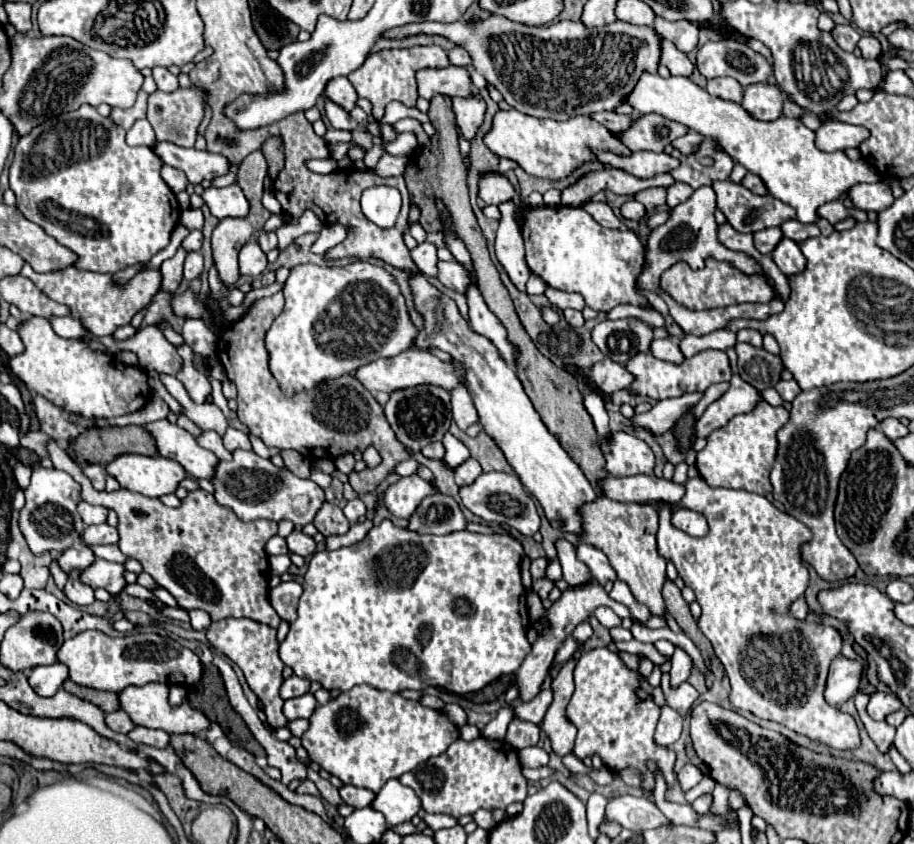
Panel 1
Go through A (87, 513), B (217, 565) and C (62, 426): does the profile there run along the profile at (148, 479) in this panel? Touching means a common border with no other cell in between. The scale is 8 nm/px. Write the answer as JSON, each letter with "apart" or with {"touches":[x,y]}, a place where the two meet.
{"A":"apart","B":{"touches":[138,493]},"C":"apart"}

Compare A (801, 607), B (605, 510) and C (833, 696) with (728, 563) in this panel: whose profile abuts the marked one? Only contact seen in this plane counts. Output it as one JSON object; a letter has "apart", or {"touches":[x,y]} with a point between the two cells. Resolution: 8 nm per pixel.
{"A":{"touches":[790,607]},"B":{"touches":[656,535]},"C":{"touches":[826,683]}}

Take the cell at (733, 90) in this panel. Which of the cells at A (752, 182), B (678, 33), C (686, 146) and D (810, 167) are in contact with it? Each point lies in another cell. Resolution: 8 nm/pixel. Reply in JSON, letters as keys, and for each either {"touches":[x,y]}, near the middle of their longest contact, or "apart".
{"A":"apart","B":"apart","C":"apart","D":{"touches":[721,98]}}

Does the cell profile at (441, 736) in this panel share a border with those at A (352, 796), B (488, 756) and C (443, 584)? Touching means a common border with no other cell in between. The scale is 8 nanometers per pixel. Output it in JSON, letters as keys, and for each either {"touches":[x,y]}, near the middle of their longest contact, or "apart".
{"A":{"touches":[361,787]},"B":{"touches":[430,759]},"C":{"touches":[371,686]}}

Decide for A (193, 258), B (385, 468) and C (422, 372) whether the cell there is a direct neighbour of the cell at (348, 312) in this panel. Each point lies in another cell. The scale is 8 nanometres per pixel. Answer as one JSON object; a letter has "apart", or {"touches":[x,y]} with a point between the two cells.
{"A":"apart","B":{"touches":[269,358]},"C":{"touches":[382,357]}}

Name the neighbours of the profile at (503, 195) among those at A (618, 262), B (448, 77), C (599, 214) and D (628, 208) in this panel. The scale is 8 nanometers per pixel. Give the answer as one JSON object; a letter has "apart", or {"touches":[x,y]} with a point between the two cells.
{"A":{"touches":[523,216]},"B":"apart","C":"apart","D":"apart"}

